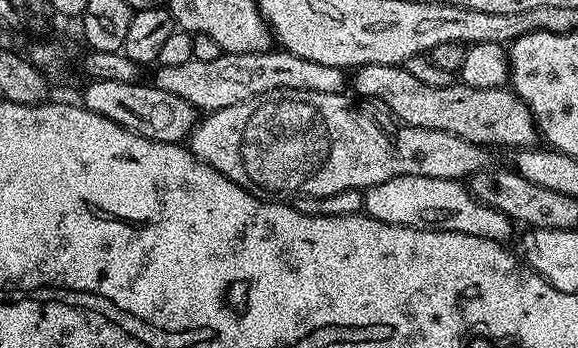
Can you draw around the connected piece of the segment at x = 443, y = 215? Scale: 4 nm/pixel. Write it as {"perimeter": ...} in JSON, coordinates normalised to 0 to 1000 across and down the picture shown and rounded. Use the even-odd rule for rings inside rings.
{"perimeter":[[[692,506],[638,537],[630,557],[630,603],[642,626],[675,649],[711,649],[721,661],[780,661],[874,698],[886,641],[865,609],[824,578],[798,520],[747,506]]]}

